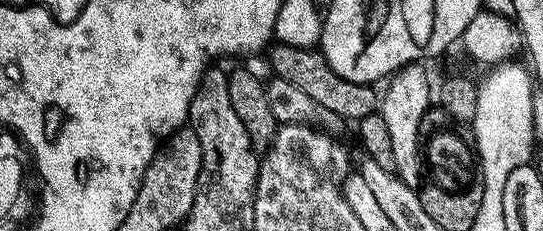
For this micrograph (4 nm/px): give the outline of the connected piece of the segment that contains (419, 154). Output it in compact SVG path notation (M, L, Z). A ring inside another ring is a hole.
M418 64L403 66L402 69L399 70L397 74L393 75L393 77L389 79L388 85L390 85L390 87L387 88L386 94L384 90L384 97L381 99L380 102L380 112L384 116L384 124L388 124L388 132L389 134L392 135L392 156L393 158L396 159L396 168L394 169L393 173L396 175L398 179L401 180L401 182L403 182L404 184L408 184L409 186L413 186L415 188L421 187L420 184L422 182L422 174L424 178L424 150L423 147L422 150L420 147L418 147L418 133L420 133L422 130L422 121L425 120L426 109L428 109L430 106L430 78L428 75L425 74L424 71L421 70L422 68L423 67Z

